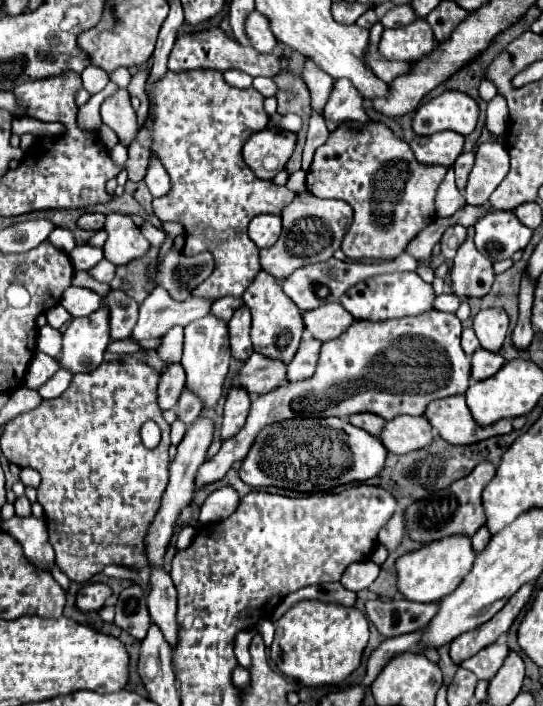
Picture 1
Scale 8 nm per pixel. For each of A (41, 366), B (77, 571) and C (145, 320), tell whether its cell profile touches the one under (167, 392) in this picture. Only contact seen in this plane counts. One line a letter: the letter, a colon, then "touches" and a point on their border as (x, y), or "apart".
A: apart
B: touches (157, 394)
C: apart

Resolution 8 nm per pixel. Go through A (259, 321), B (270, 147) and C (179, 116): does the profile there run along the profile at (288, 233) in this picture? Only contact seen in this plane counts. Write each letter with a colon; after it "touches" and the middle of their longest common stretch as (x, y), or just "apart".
A: touches (271, 275)
B: apart
C: touches (259, 259)

